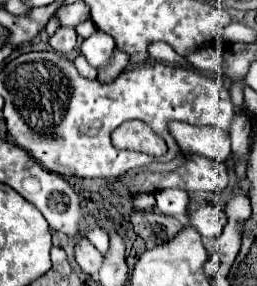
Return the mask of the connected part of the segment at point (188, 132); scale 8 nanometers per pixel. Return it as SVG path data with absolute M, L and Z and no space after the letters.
M173 122L169 124L169 130L185 152L221 162L225 162L231 154L229 136L225 136L225 132L217 132L217 128L193 128L189 124Z

